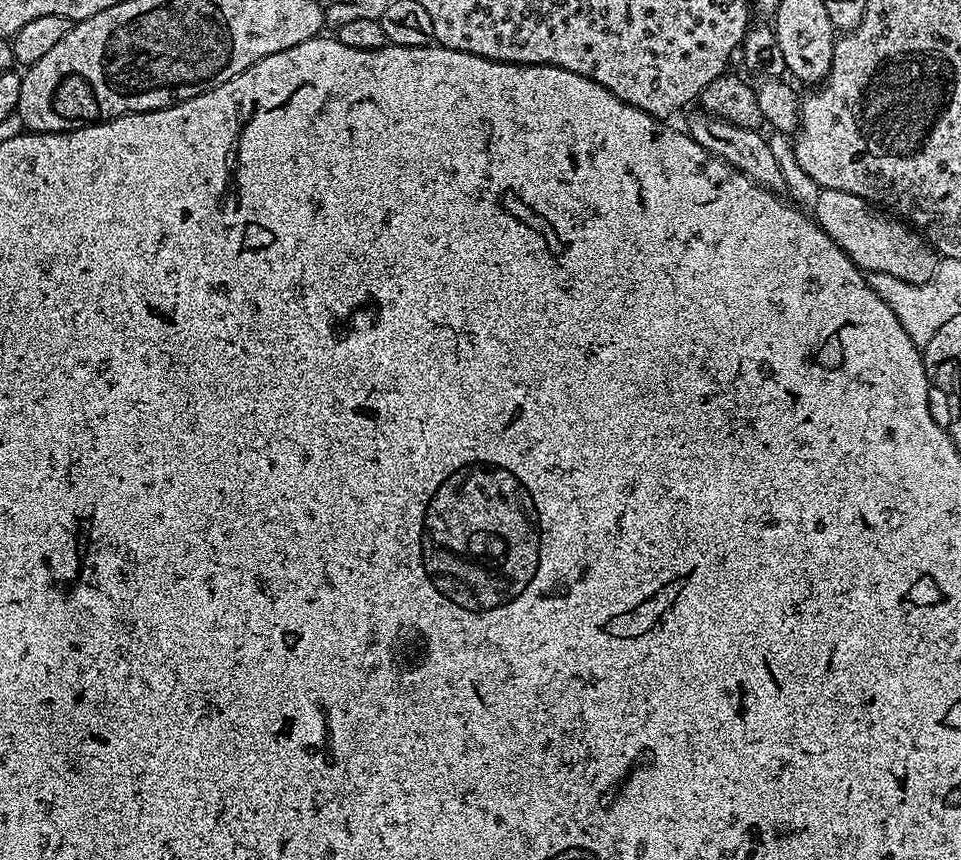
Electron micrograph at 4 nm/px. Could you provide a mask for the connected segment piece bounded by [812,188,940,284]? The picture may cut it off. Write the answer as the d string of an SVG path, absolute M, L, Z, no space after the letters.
M823 188L812 214L823 232L861 271L891 274L911 284L930 281L936 275L940 256L927 240L899 217L875 208L857 195Z

